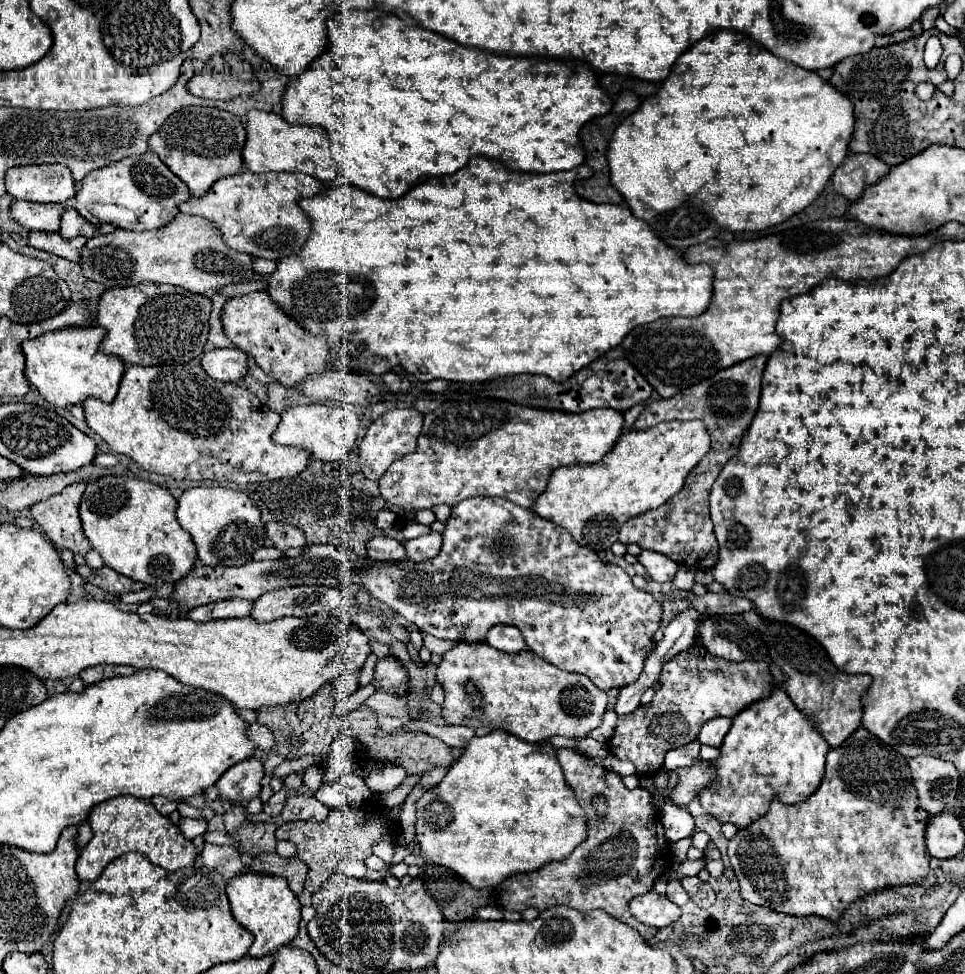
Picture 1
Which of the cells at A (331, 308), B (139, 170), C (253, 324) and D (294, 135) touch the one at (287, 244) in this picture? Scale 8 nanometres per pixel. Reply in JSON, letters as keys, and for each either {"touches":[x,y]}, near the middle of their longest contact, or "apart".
{"A":{"touches":[307,219]},"B":{"touches":[183,202]},"C":"apart","D":{"touches":[287,171]}}

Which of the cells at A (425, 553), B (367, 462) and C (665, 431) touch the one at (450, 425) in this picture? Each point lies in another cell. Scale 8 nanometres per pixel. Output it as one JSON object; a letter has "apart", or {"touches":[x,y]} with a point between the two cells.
{"A":{"touches":[419,535]},"B":{"touches":[408,453]},"C":{"touches":[575,464]}}

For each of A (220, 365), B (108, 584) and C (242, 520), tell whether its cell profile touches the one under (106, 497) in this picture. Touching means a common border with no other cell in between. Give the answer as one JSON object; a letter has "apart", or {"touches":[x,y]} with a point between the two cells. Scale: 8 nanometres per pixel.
{"A":"apart","B":{"touches":[124,575]},"C":{"touches":[187,532]}}

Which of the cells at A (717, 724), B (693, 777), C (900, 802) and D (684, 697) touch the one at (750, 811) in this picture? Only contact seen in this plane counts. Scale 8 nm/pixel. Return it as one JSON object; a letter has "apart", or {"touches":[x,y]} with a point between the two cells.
{"A":{"touches":[726,733]},"B":{"touches":[712,781]},"C":{"touches":[791,803]},"D":{"touches":[754,701]}}

